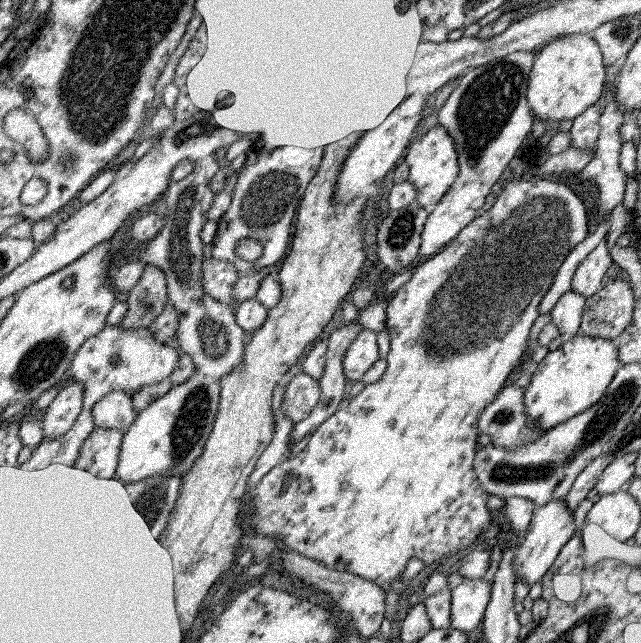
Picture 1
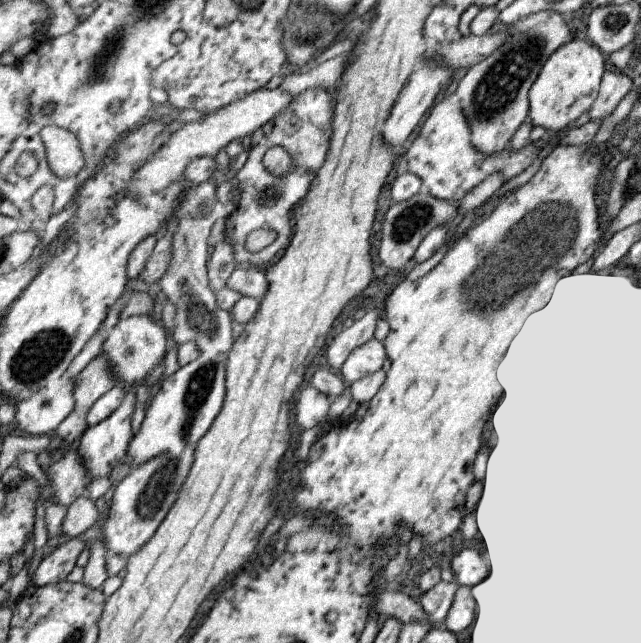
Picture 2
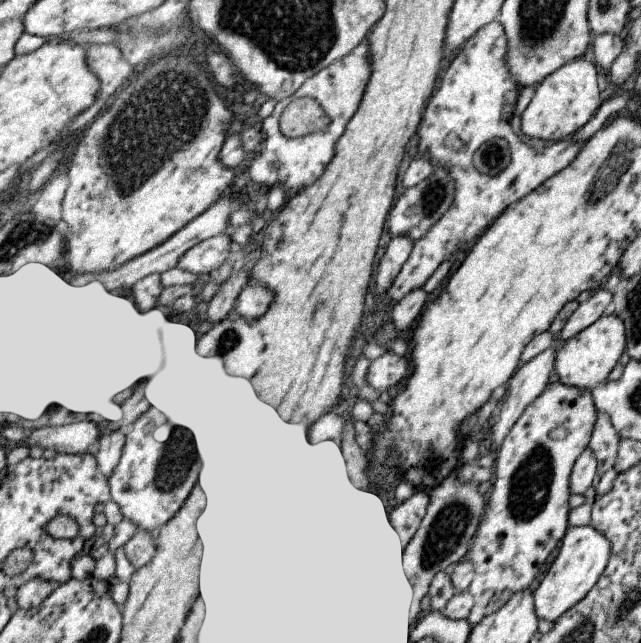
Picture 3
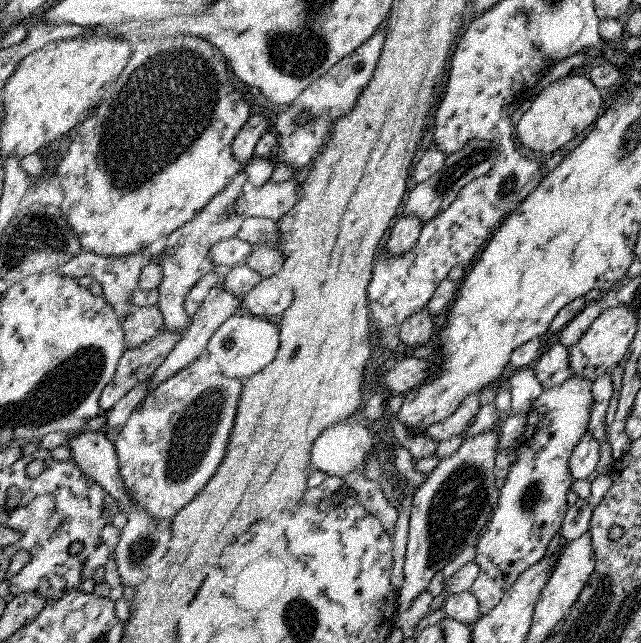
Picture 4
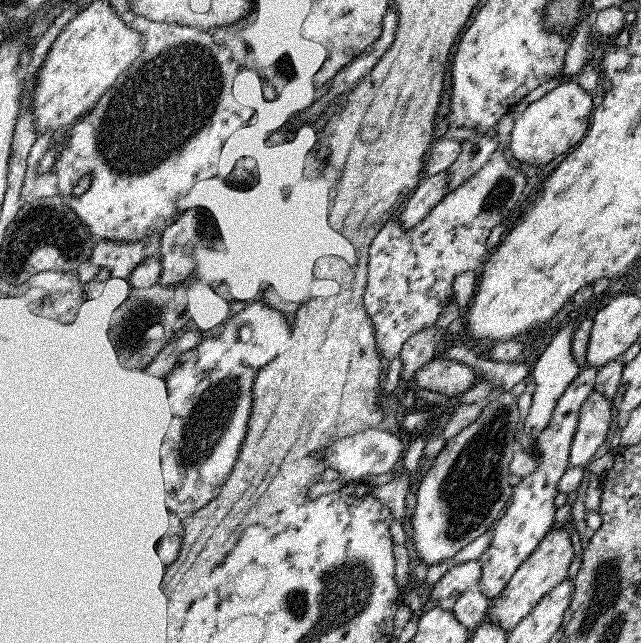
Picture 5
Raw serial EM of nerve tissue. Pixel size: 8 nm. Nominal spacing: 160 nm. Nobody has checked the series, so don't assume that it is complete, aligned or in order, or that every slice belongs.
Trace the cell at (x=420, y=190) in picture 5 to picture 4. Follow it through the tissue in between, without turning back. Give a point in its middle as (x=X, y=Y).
(x=406, y=231)

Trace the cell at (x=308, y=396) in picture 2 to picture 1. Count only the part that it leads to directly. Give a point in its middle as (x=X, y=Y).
(x=301, y=396)

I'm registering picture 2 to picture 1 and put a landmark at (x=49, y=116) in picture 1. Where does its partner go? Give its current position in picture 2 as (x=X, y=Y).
(x=49, y=116)

